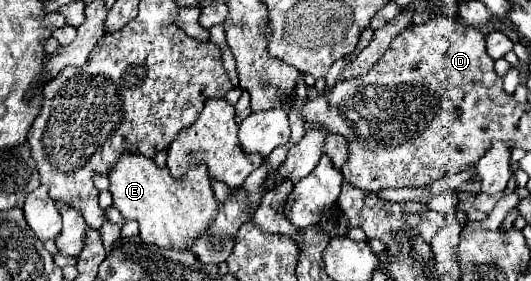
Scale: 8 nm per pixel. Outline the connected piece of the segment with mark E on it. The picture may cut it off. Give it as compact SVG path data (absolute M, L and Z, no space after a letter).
M122 154L110 168L108 180L114 206L126 220L136 220L140 224L140 238L146 244L188 250L194 238L202 236L218 214L218 200L210 188L204 162L190 166L186 176L172 178L170 170L166 166L156 166L152 158L142 154Z

